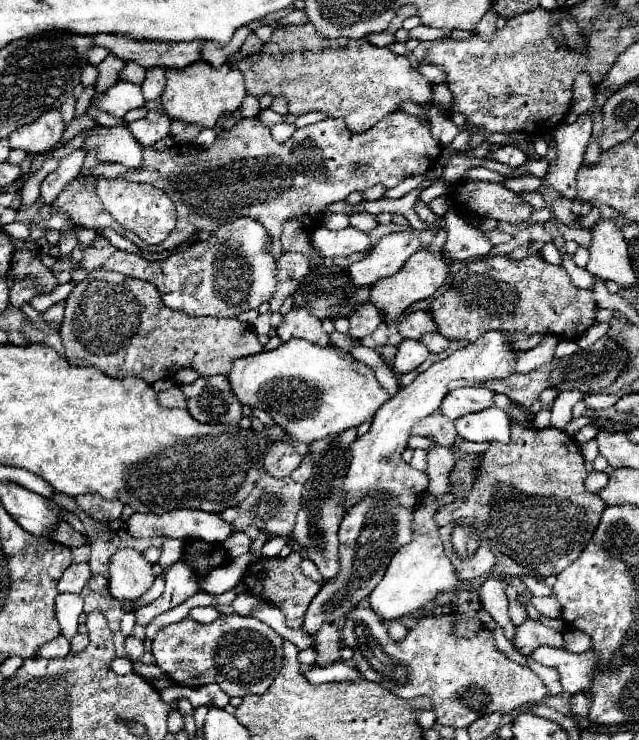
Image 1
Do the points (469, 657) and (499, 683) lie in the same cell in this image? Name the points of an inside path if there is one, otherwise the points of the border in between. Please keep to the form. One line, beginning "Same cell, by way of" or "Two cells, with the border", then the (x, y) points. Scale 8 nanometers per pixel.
Same cell, by way of (480, 678)

